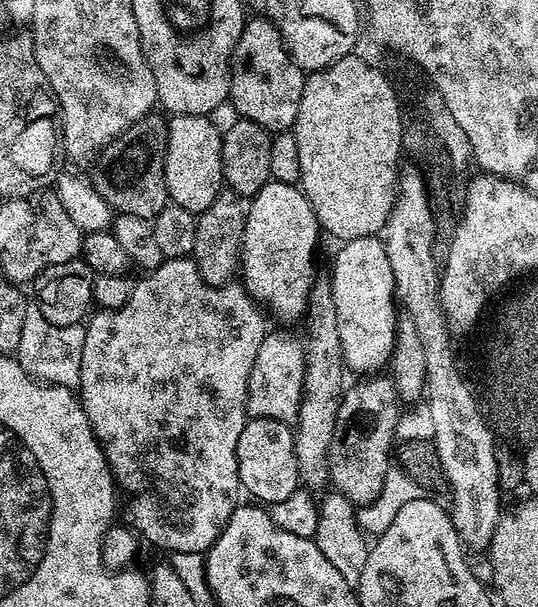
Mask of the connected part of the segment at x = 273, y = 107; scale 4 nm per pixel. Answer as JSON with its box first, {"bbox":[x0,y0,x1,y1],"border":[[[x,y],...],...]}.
{"bbox":[229,18,306,134],"border":[[[268,18],[246,19],[229,65],[229,100],[236,115],[263,126],[270,134],[292,129],[299,111],[306,73],[285,49],[281,31]]]}

